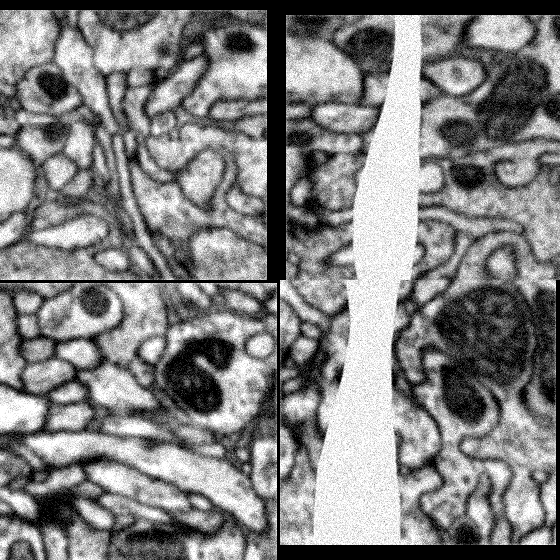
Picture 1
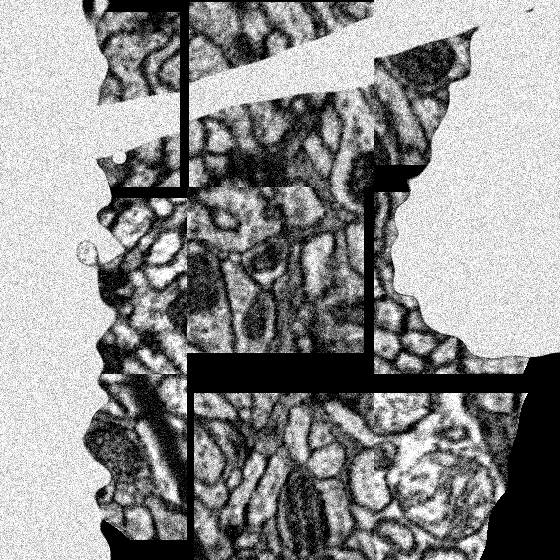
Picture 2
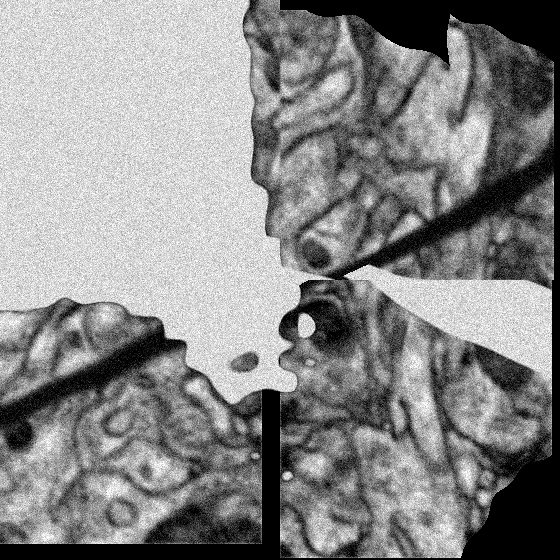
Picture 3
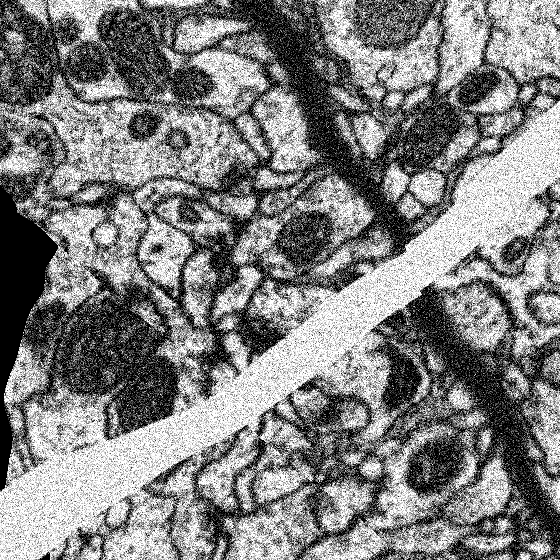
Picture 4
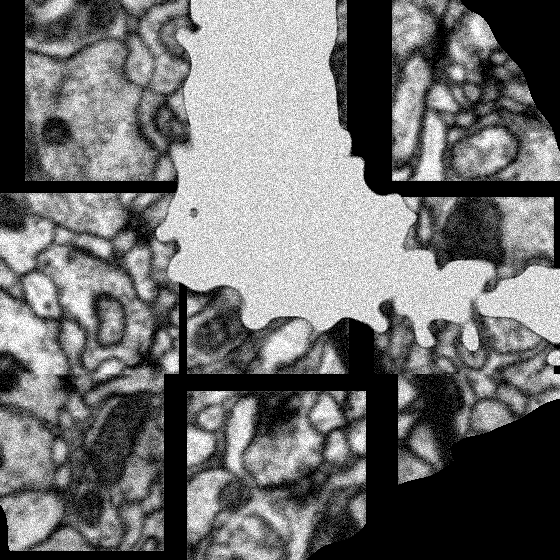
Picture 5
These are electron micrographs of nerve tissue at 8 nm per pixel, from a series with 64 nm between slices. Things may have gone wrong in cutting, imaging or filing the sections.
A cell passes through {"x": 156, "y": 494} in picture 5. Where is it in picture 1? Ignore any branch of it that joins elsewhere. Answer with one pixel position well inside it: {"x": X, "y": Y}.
{"x": 2, "y": 142}

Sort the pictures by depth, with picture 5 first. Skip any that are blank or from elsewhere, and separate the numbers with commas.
5, 2, 4, 3, 1

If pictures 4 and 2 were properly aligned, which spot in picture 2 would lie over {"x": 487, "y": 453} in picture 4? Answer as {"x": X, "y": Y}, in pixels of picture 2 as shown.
{"x": 385, "y": 226}

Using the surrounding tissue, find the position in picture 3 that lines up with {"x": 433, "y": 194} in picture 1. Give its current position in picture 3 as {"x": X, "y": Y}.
{"x": 53, "y": 414}

